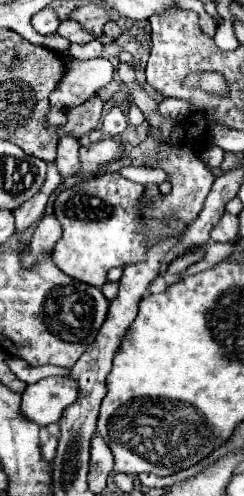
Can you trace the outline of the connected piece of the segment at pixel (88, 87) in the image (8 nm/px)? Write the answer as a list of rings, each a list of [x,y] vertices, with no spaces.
[[[64,50],[62,54],[68,58],[70,70],[64,74],[64,80],[50,96],[50,104],[52,104],[52,110],[48,114],[50,126],[62,126],[66,122],[62,110],[86,102],[94,92],[106,86],[114,74],[114,68],[106,58],[76,60],[68,54],[68,50]]]

